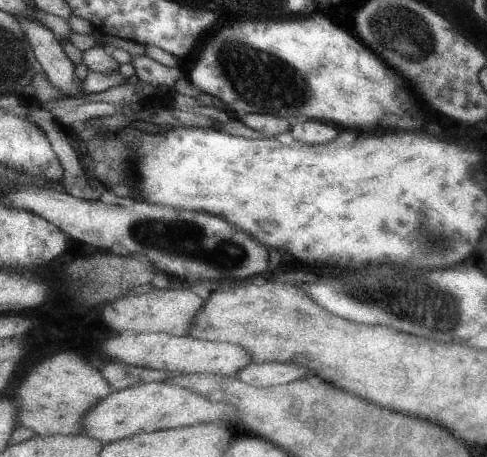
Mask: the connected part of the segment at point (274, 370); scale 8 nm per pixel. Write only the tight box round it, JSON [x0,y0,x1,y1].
[235,362,308,387]

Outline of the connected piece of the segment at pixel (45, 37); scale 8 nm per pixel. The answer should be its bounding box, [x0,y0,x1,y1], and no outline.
[14,17,82,97]

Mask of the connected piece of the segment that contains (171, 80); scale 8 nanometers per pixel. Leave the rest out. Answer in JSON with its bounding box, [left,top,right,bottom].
[131,56,186,91]

